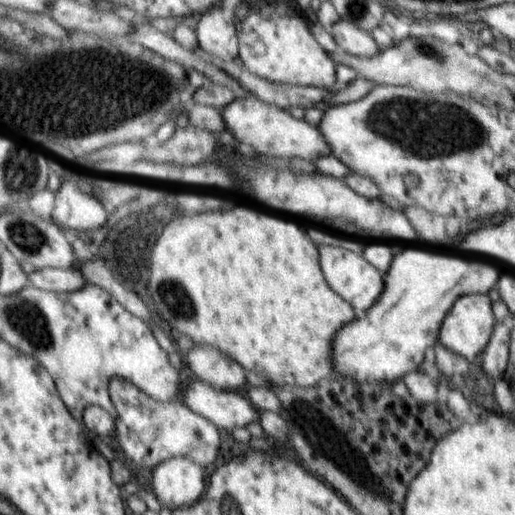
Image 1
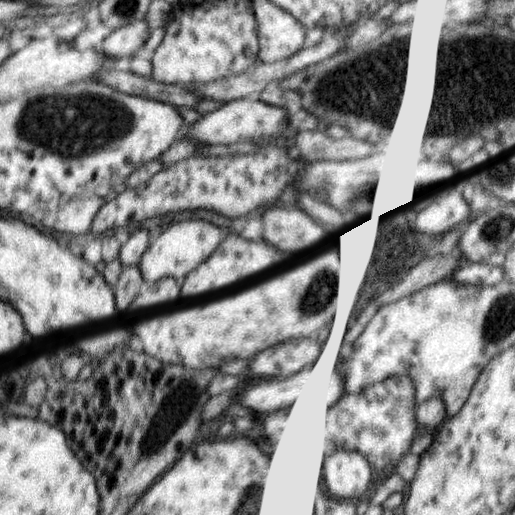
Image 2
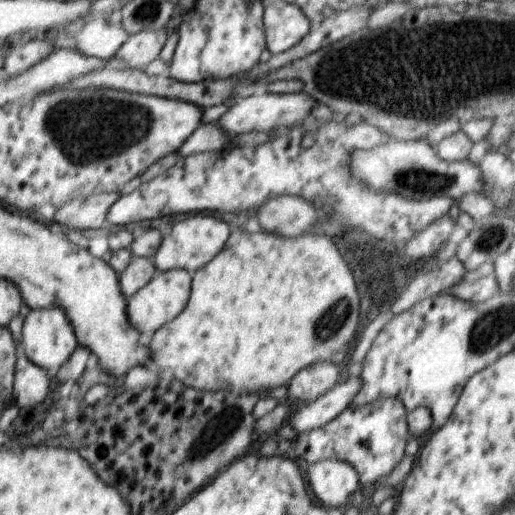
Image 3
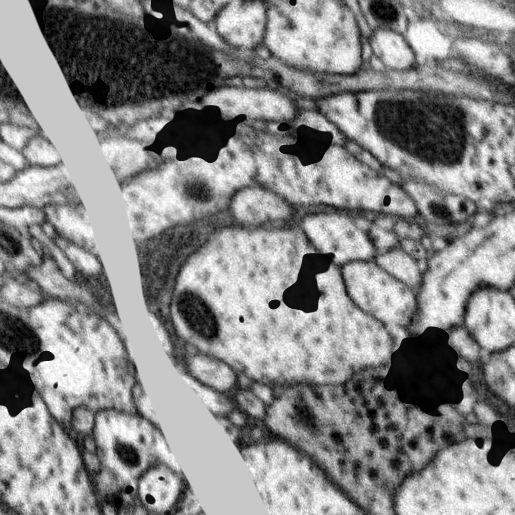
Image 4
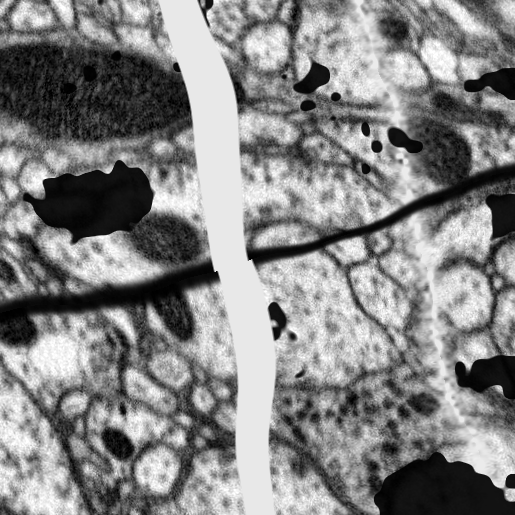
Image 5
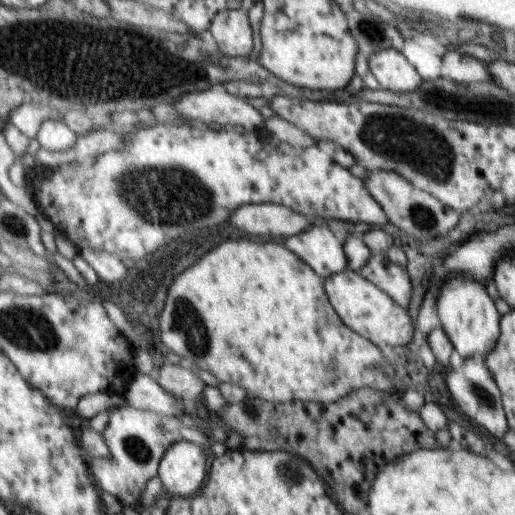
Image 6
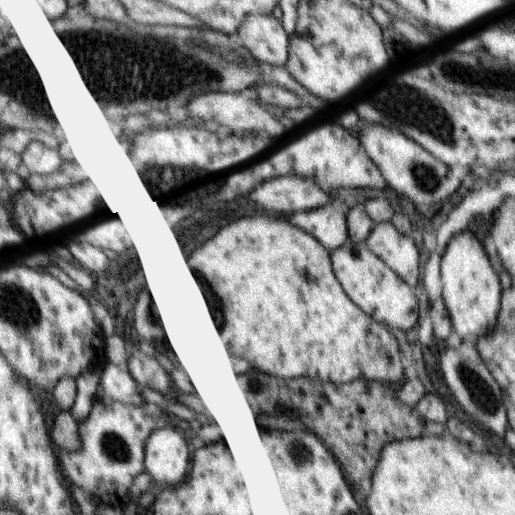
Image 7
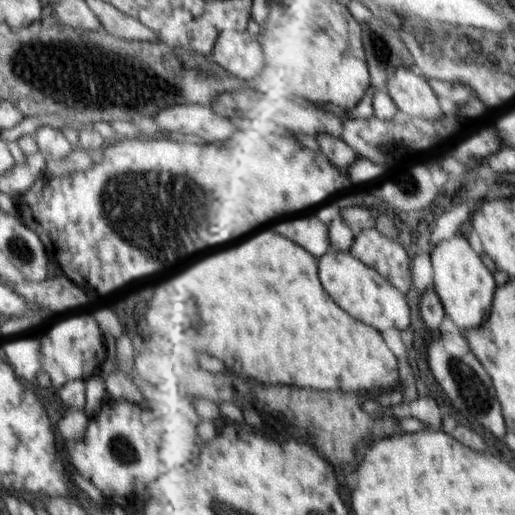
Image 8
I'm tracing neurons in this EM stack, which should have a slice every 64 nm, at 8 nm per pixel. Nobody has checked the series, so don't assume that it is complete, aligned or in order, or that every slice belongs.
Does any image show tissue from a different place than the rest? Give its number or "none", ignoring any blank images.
none

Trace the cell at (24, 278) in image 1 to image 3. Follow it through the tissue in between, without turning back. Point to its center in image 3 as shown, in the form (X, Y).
(504, 266)

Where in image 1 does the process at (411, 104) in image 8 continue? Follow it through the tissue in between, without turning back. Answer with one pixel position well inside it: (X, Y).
(348, 38)

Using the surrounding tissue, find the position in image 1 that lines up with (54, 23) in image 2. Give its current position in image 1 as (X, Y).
(431, 31)

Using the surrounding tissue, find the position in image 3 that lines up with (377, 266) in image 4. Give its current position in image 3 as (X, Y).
(156, 276)

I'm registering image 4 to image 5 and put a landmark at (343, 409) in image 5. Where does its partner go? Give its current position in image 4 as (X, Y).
(346, 408)

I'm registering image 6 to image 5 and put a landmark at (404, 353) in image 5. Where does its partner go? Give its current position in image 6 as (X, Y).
(390, 365)

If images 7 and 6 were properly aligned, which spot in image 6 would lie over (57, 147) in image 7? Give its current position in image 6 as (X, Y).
(67, 118)

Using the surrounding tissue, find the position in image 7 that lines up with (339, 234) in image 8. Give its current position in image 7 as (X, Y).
(351, 228)

